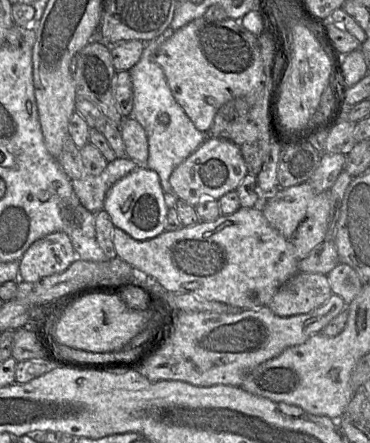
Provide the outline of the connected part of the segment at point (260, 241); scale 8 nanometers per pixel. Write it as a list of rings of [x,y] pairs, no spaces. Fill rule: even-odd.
[[[240,208],[230,215],[221,214],[214,221],[183,226],[177,231],[164,231],[144,241],[133,239],[117,227],[112,234],[117,257],[138,272],[155,279],[165,290],[221,302],[235,310],[268,306],[278,289],[299,272],[300,260],[295,255],[292,244],[273,228],[262,211],[256,208]]]

